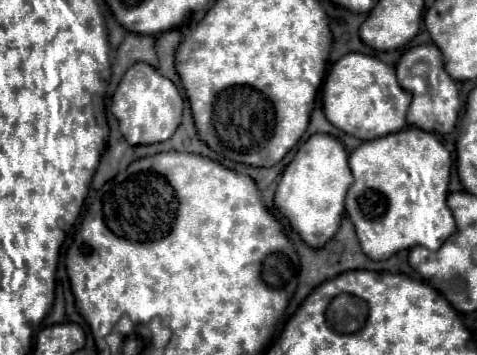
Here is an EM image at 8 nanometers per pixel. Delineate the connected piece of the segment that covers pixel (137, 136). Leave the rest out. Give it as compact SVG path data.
M133 64L123 80L119 82L115 94L113 94L113 106L111 106L113 116L119 120L121 134L125 140L133 146L137 144L155 144L171 138L181 124L181 112L183 112L183 98L177 90L177 86L161 76L155 68L149 64Z

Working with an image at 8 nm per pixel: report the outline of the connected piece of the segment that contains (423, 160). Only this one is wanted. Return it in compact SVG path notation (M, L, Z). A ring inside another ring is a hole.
M409 126L397 134L387 134L387 136L363 142L359 148L351 152L349 166L355 180L345 200L347 216L351 218L357 230L361 248L369 258L387 260L391 258L391 254L413 248L413 246L425 246L429 250L437 250L455 232L455 220L451 210L447 208L451 154L431 132L423 132L421 128Z

